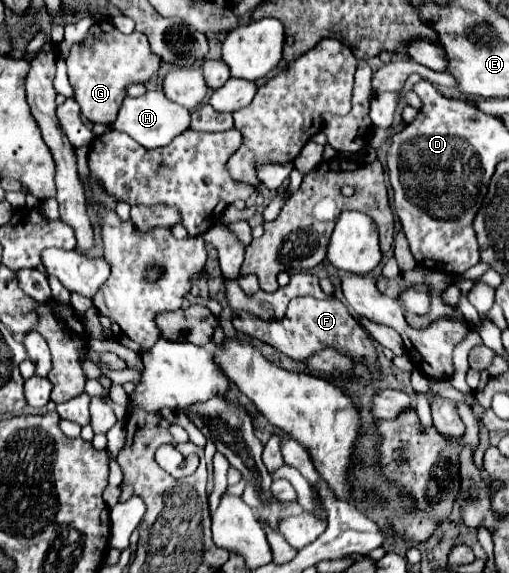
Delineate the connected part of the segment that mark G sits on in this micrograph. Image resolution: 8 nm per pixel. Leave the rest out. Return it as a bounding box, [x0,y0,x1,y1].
[66,19,162,125]

